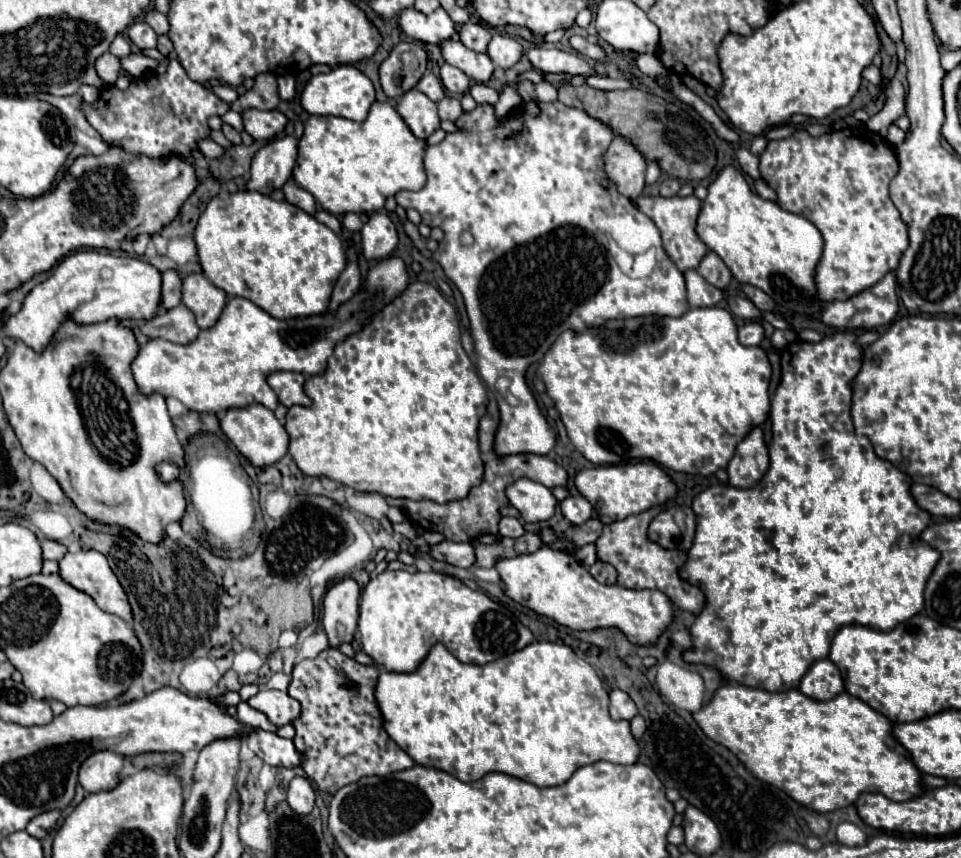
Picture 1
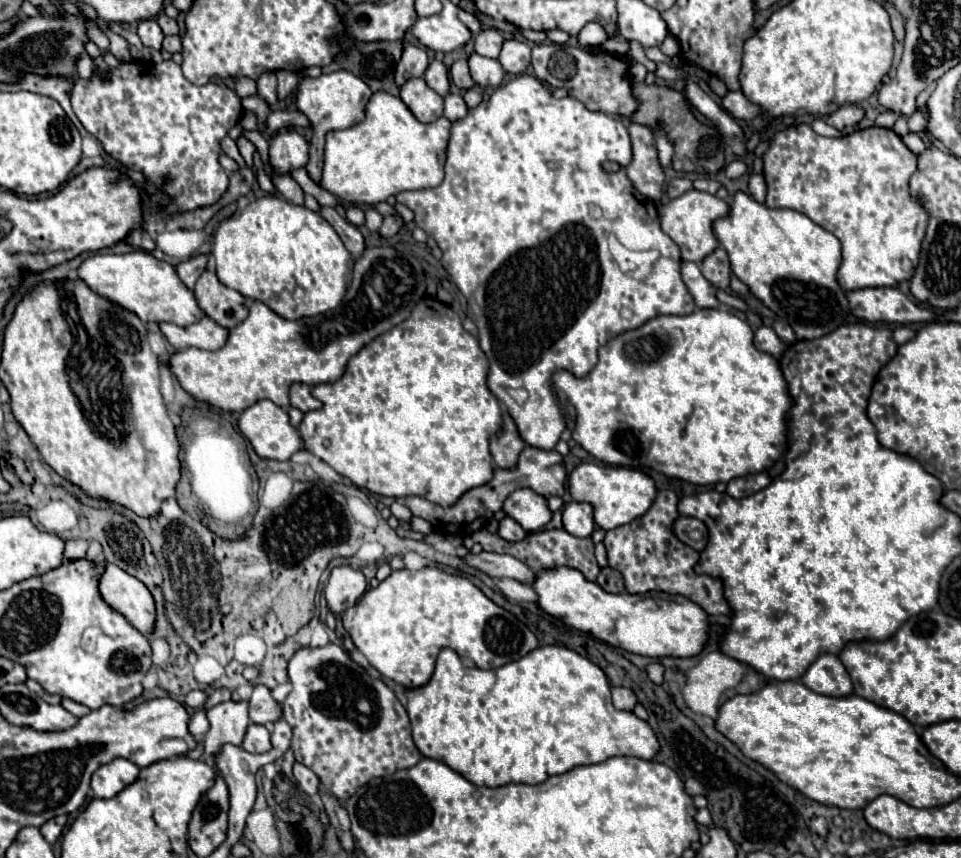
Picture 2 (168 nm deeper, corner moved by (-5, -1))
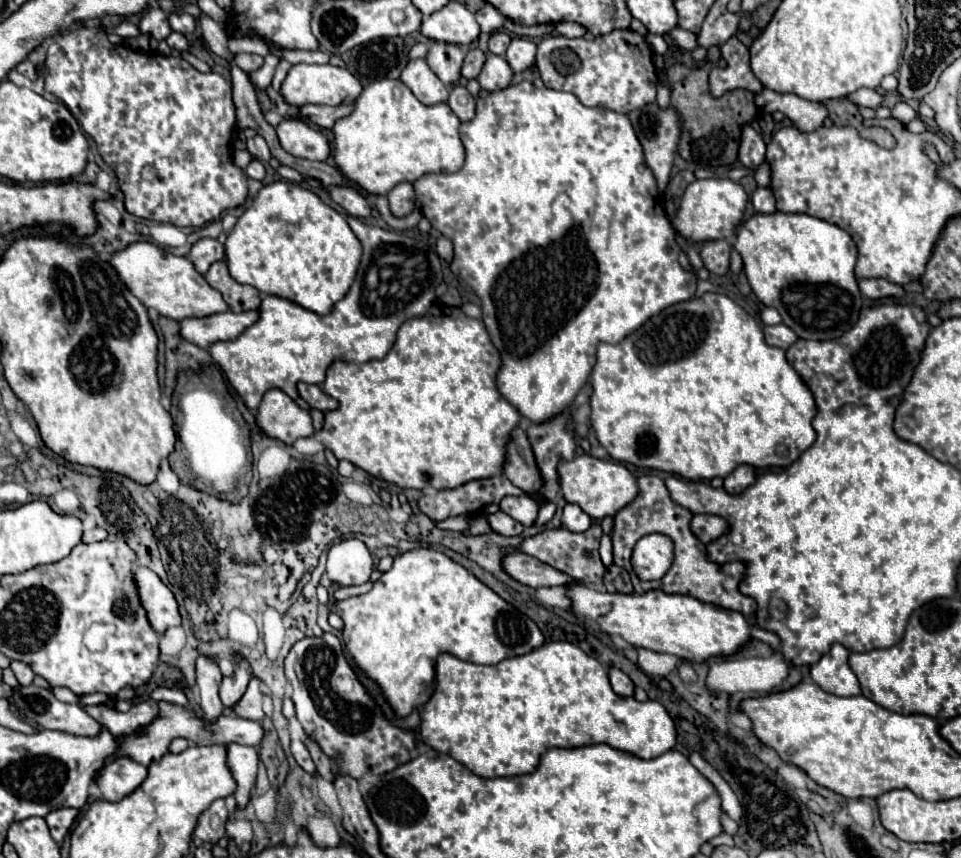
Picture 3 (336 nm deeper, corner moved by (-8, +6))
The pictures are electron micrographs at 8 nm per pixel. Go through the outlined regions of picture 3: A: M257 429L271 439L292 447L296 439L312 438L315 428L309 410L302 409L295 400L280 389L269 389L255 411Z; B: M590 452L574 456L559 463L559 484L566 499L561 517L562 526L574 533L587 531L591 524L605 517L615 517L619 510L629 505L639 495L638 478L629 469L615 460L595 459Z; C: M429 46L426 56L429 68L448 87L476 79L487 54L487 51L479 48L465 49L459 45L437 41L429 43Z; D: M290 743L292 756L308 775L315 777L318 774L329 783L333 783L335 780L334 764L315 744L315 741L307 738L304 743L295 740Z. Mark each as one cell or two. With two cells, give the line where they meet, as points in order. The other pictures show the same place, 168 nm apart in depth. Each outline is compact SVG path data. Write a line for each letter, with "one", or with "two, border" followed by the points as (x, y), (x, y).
A: one
B: two, border (567, 503), (575, 502), (594, 521)
C: two, border (467, 49), (459, 70), (463, 80)
D: two, border (304, 743), (314, 764), (316, 774)

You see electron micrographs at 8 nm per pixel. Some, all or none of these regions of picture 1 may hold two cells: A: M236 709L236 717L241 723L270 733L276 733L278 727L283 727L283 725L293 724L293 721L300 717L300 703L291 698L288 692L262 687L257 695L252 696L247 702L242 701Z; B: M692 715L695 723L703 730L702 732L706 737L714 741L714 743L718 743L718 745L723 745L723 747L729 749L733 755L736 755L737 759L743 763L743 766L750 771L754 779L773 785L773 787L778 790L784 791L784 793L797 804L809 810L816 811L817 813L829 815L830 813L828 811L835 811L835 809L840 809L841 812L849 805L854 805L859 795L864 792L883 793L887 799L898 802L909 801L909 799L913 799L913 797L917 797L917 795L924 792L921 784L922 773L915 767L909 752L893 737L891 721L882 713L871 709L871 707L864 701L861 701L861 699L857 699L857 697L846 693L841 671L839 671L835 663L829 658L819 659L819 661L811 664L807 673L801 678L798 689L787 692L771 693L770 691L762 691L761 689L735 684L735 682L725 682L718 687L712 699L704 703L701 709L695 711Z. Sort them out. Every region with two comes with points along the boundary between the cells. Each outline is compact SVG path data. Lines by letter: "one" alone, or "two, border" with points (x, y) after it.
A: two, border (246, 703), (260, 710), (277, 727)
B: two, border (798, 690), (814, 700), (826, 700), (840, 692), (845, 692)

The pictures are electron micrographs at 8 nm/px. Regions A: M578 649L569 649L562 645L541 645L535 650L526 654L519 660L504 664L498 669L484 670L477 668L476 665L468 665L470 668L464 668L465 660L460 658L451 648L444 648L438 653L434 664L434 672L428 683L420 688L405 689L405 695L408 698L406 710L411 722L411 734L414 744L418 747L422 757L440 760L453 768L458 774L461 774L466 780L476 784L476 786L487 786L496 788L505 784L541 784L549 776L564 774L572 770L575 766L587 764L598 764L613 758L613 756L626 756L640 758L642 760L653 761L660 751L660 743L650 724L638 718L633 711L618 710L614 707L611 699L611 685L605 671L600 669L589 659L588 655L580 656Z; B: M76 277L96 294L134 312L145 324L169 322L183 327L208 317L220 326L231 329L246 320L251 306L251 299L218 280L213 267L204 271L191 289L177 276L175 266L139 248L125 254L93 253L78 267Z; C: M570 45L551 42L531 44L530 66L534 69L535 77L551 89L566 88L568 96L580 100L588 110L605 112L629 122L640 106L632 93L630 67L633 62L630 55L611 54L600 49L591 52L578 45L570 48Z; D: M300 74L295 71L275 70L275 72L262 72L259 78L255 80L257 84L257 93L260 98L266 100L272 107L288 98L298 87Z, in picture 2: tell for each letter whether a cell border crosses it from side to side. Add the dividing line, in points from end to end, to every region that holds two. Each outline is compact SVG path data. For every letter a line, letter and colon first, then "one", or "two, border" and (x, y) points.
A: one
B: two, border (193, 289), (193, 294), (197, 299), (199, 307), (207, 316)
C: one
D: two, border (275, 72), (275, 93), (278, 102)

